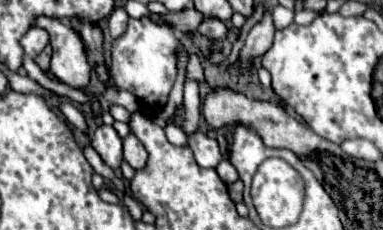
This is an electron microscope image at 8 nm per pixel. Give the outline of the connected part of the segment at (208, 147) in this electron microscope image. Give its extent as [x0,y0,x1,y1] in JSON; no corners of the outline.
[188,129,222,169]

